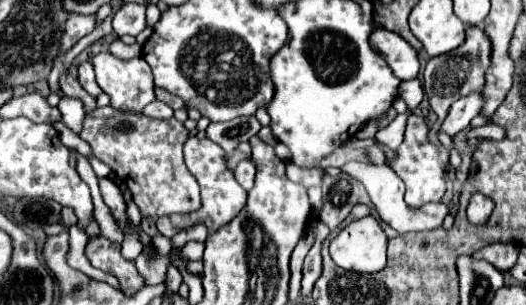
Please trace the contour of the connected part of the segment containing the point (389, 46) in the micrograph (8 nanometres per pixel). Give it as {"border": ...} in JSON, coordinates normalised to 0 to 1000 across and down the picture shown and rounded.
{"border":[[[713,92],[702,118],[705,157],[728,184],[759,262],[785,262],[797,243],[793,170],[759,111],[736,92]]]}

